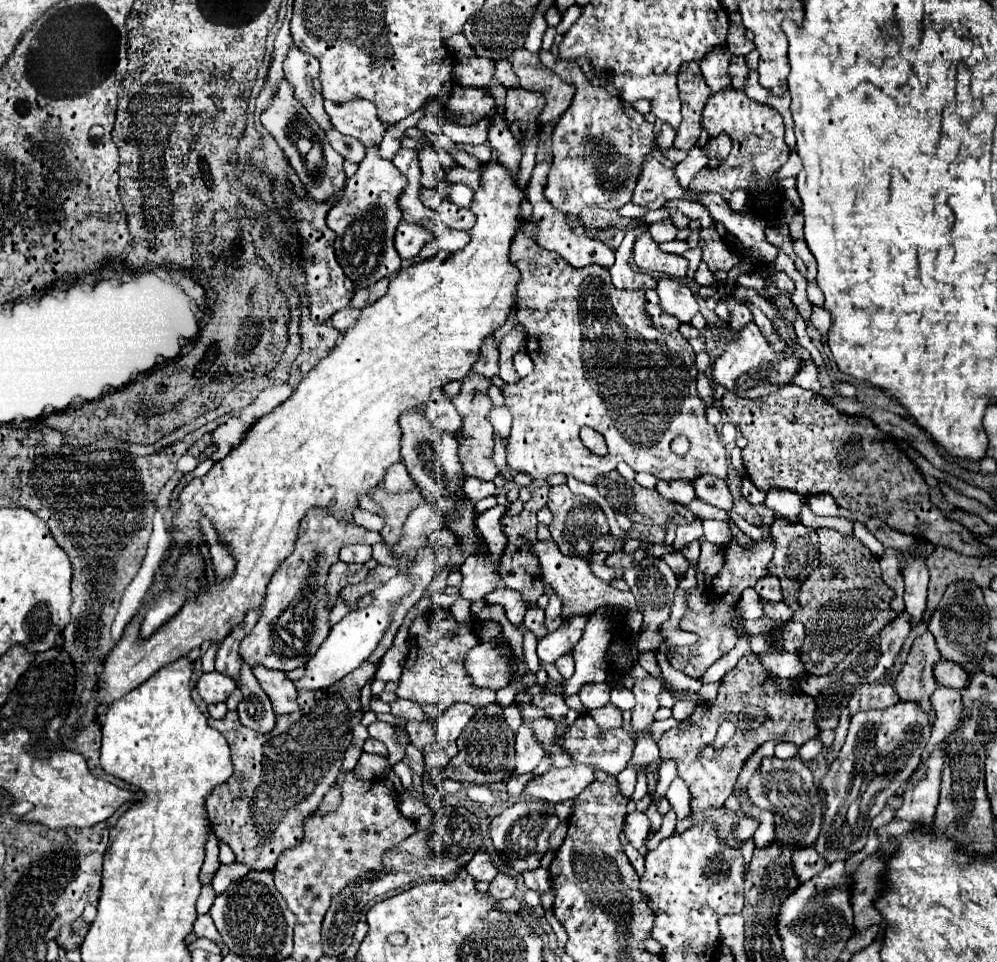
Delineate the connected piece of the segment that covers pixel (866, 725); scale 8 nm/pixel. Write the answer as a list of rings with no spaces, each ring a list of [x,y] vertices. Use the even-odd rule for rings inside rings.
[[[904,701],[886,711],[868,711],[852,717],[846,743],[820,783],[826,813],[814,849],[828,865],[864,849],[872,819],[920,763],[920,753],[930,739],[928,719],[922,709]]]

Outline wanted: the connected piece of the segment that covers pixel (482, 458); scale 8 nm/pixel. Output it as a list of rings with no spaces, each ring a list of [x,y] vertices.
[[[468,373],[468,377],[462,381],[462,389],[460,393],[452,399],[452,405],[456,407],[458,415],[462,417],[462,435],[458,437],[460,441],[460,463],[464,469],[466,477],[476,477],[482,481],[492,481],[500,469],[494,465],[492,461],[492,453],[494,453],[494,431],[492,425],[486,421],[486,413],[492,409],[490,397],[488,397],[488,387],[490,387],[490,379],[476,375],[476,373]]]

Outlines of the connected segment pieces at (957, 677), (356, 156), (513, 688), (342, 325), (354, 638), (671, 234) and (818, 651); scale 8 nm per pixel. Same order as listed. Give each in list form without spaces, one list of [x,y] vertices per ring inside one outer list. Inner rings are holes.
[[[938,661],[936,667],[934,667],[934,675],[936,675],[936,681],[944,687],[952,687],[952,689],[958,689],[962,691],[964,685],[968,683],[968,677],[966,677],[966,671],[962,667],[958,667],[956,663],[952,661]]]
[[[328,131],[326,133],[330,145],[344,157],[344,159],[350,159],[352,163],[360,163],[364,159],[364,145],[352,137],[346,137],[338,131]]]
[[[518,683],[509,684],[506,688],[500,689],[496,692],[496,703],[505,708],[509,706],[515,697],[515,694],[521,689],[518,689]]]
[[[346,307],[346,309],[340,309],[338,313],[334,313],[334,315],[330,317],[330,323],[332,323],[332,327],[336,327],[340,333],[344,333],[348,327],[356,325],[358,317],[360,317],[360,311],[356,311],[356,309],[352,309],[352,307]]]
[[[398,573],[394,579],[390,579],[386,585],[376,589],[374,603],[366,609],[356,609],[350,611],[338,625],[332,627],[330,635],[326,637],[324,645],[316,651],[316,655],[306,663],[304,675],[294,683],[298,691],[316,691],[316,689],[326,689],[328,685],[336,685],[336,681],[342,681],[348,673],[352,673],[356,667],[360,667],[370,653],[376,649],[380,637],[384,635],[388,623],[390,623],[390,613],[396,605],[396,601],[404,595],[408,595],[412,589],[410,575],[408,573]]]
[[[658,221],[658,223],[652,223],[650,225],[650,235],[654,241],[658,243],[666,243],[666,241],[674,241],[676,239],[676,233],[678,233],[678,227],[672,223],[672,221]]]
[[[826,527],[816,529],[816,533],[818,533],[818,543],[820,543],[820,565],[804,581],[802,591],[800,591],[800,609],[794,611],[792,621],[800,621],[806,627],[806,639],[798,653],[800,661],[804,663],[806,673],[826,675],[832,671],[832,665],[830,665],[830,669],[822,667],[820,655],[824,653],[828,663],[832,663],[832,661],[838,663],[848,655],[848,651],[856,643],[866,641],[868,637],[876,635],[884,625],[888,625],[896,617],[896,613],[890,607],[890,601],[896,597],[896,593],[890,587],[886,587],[886,583],[882,581],[882,575],[880,575],[878,559],[870,553],[868,547],[862,545],[860,539],[856,539],[854,535],[842,535],[842,533],[838,533],[834,529],[826,529]]]

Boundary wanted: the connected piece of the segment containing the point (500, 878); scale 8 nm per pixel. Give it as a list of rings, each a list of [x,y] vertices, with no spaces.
[[[498,873],[494,881],[490,881],[490,887],[488,887],[488,895],[496,901],[502,901],[502,899],[508,899],[512,897],[514,893],[514,879],[510,879],[508,875],[504,873]]]

